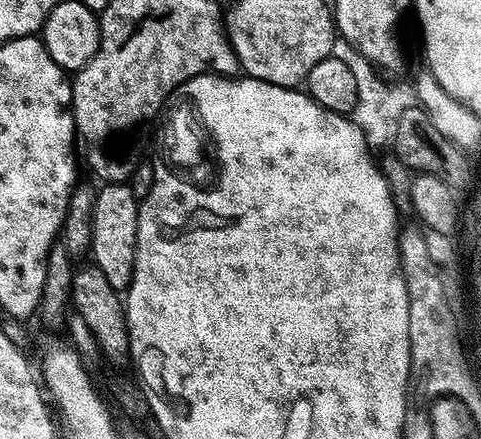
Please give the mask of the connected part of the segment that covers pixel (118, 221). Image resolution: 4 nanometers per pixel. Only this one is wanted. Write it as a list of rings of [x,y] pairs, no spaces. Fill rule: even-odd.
[[[107,183],[96,192],[93,200],[92,262],[103,269],[103,277],[111,281],[118,293],[131,285],[137,252],[137,209],[138,196],[133,196],[132,186],[123,183]]]

